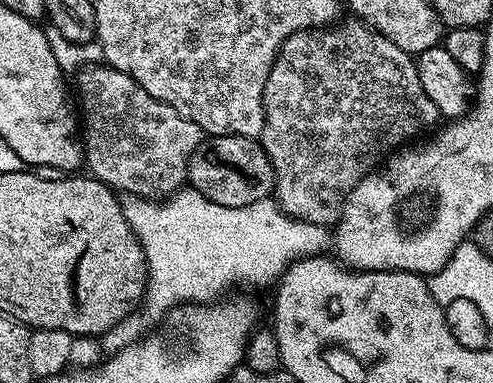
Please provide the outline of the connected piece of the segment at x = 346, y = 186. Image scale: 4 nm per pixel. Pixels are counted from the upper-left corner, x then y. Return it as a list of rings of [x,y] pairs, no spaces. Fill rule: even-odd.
[[[332,25],[327,29],[299,31],[297,35],[291,35],[280,46],[274,65],[270,69],[270,77],[266,79],[264,128],[258,140],[270,157],[272,168],[276,174],[274,199],[280,210],[290,217],[313,223],[319,227],[335,224],[336,220],[340,218],[340,209],[344,206],[344,198],[353,191],[360,179],[365,179],[365,177],[372,174],[374,169],[379,168],[385,156],[405,146],[409,141],[423,136],[425,134],[423,131],[427,127],[433,126],[432,128],[435,128],[442,119],[440,110],[436,108],[434,101],[430,101],[430,97],[426,97],[426,89],[422,89],[422,81],[418,81],[418,69],[413,56],[407,55],[402,49],[398,49],[398,45],[394,45],[394,41],[382,37],[370,27],[363,25],[355,25],[356,27],[340,26]]]

